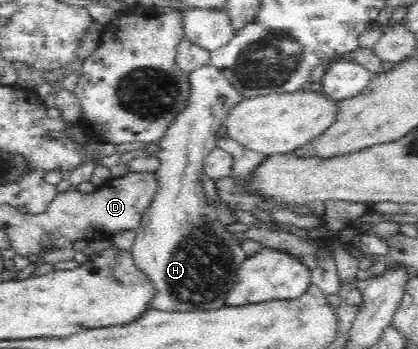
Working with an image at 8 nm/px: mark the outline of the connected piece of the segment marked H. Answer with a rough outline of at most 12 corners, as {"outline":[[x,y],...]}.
{"outline":[[208,60],[131,248],[153,308],[225,307],[246,260],[202,173],[242,95]]}

